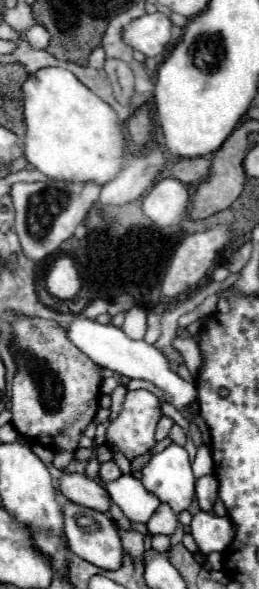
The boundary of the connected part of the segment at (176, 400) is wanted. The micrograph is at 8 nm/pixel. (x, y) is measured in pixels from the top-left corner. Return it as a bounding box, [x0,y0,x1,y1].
[66,317,198,413]

